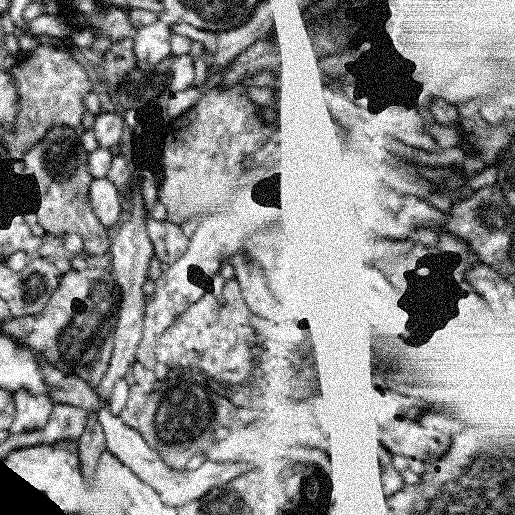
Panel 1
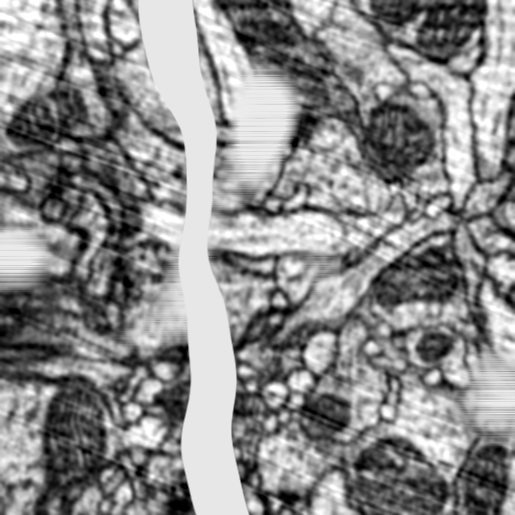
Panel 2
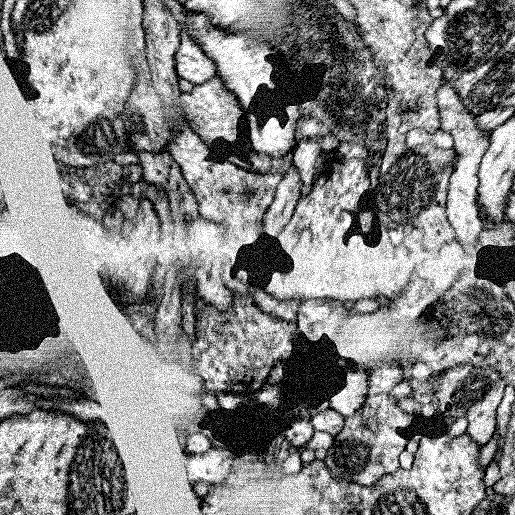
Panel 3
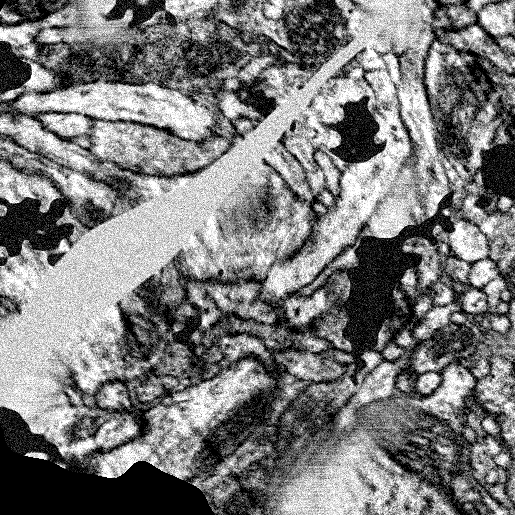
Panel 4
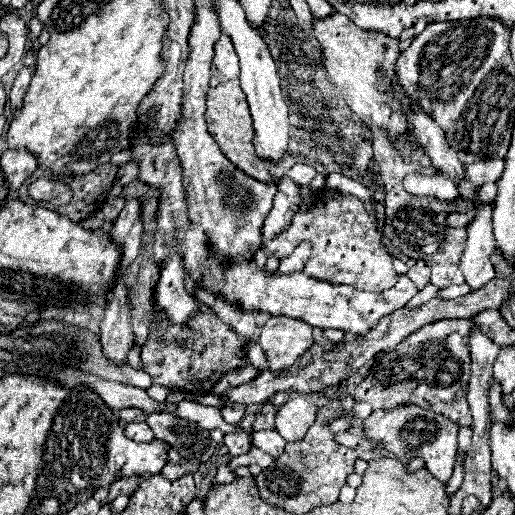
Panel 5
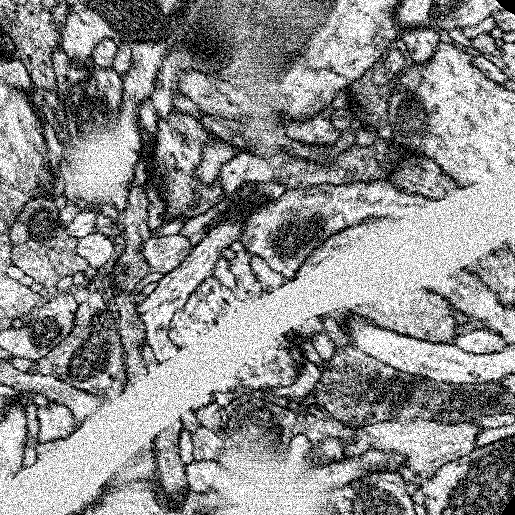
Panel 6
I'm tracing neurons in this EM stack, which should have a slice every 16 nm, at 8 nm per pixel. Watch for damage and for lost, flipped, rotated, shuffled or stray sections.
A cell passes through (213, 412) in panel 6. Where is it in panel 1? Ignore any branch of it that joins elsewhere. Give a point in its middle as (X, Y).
(142, 377)

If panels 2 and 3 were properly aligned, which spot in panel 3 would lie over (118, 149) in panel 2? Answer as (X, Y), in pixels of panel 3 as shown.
(173, 163)

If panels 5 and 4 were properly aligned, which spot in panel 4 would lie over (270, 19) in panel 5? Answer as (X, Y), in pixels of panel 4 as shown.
(52, 69)

